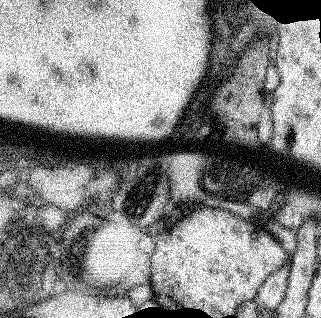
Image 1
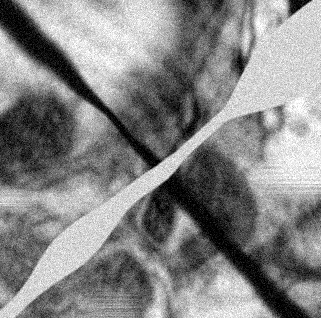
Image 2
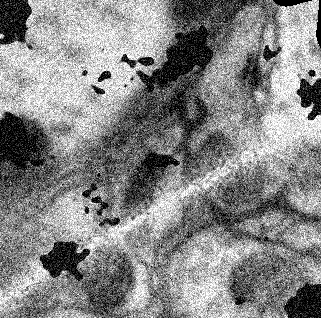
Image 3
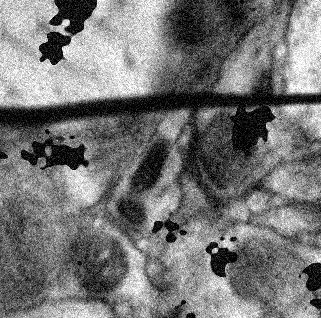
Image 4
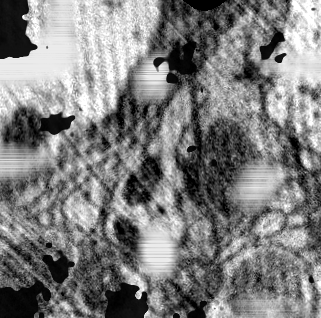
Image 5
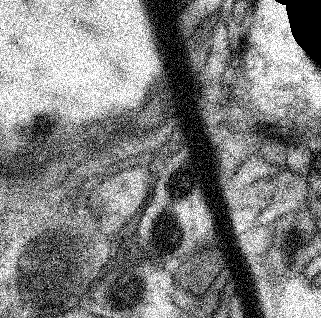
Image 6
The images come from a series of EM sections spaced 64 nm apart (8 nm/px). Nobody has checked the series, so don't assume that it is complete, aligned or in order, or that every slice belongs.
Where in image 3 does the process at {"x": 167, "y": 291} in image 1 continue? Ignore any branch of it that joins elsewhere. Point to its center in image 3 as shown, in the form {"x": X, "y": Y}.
{"x": 217, "y": 285}

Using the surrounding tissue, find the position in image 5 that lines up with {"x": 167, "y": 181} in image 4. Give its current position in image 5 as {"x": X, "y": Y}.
{"x": 165, "y": 202}

